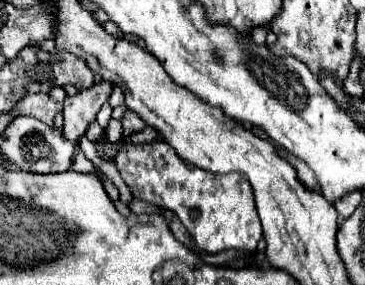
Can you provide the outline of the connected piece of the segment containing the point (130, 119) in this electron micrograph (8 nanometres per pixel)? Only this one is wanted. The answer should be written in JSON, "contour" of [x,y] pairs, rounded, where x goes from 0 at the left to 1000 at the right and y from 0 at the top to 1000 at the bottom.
{"contour":[[[342,389],[337,396],[332,439],[337,439],[337,481],[348,481],[359,467],[375,467],[375,460],[386,460],[397,446],[397,432],[364,389]]]}

